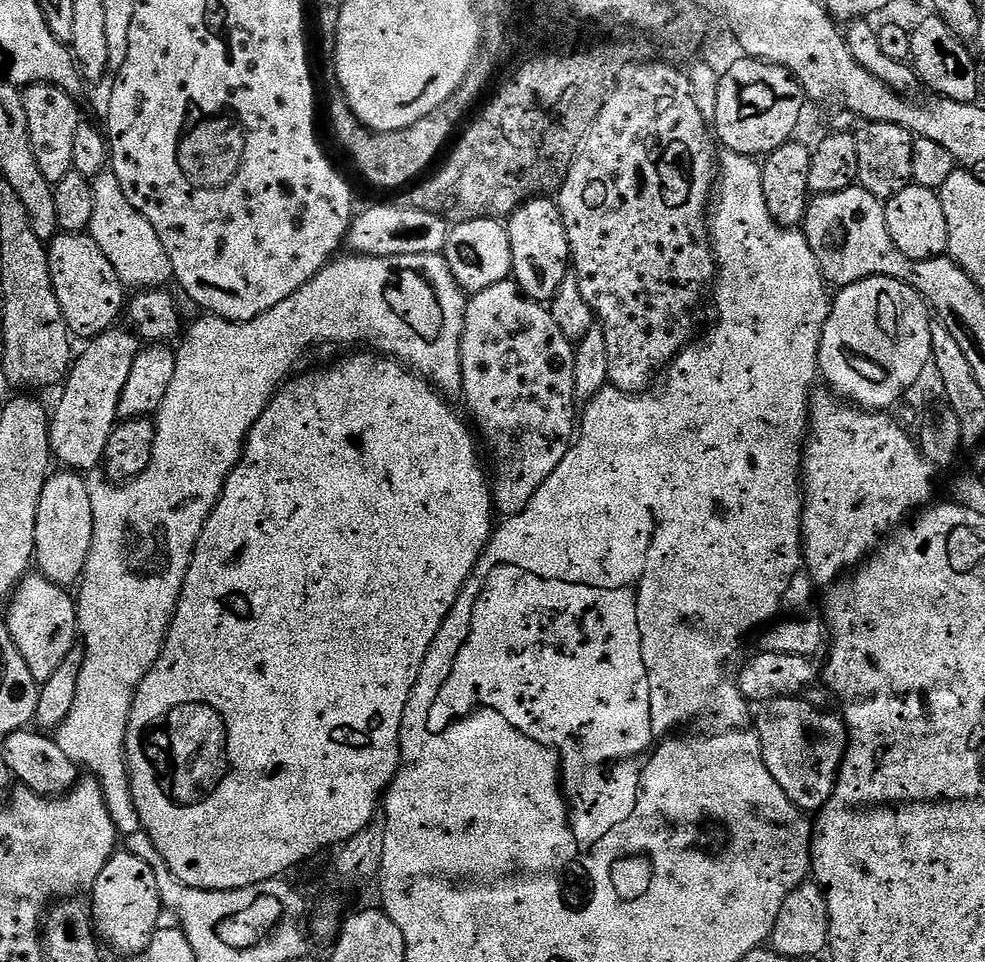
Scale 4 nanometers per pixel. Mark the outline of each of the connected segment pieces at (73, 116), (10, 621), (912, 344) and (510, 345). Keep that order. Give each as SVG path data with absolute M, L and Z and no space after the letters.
M30 84L23 89L24 105L26 106L26 122L30 142L34 150L34 158L38 158L38 166L42 174L53 186L62 182L66 174L74 171L74 137L82 127L80 108L77 97L66 94L53 84Z
M29 574L12 593L6 611L8 633L14 646L18 646L26 666L30 666L30 674L34 674L38 682L50 678L50 674L58 670L62 658L66 658L66 654L70 654L70 650L78 644L76 601L73 593L44 576Z
M871 276L846 284L835 293L828 310L828 320L822 330L819 375L835 395L857 408L892 410L896 403L900 404L905 399L923 368L932 359L930 334L933 323L923 296L909 284L889 276Z
M509 278L490 286L486 290L475 293L468 300L468 309L464 315L464 333L460 343L460 369L462 370L462 382L464 383L463 403L468 403L467 415L486 449L486 456L492 459L492 468L490 464L490 487L492 490L492 503L497 513L501 512L501 517L517 516L522 510L530 506L530 498L538 494L542 482L558 470L558 462L566 458L569 446L578 432L578 403L575 398L574 388L574 360L576 349L573 341L558 330L558 322L554 322L551 311L545 305L536 300L532 300L524 294L524 291L516 285L515 280Z

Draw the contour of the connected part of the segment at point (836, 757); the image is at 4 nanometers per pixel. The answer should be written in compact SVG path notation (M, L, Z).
M785 698L771 700L763 705L754 720L766 770L770 770L774 782L778 782L782 790L786 790L786 798L790 798L790 802L794 802L808 814L819 813L830 798L836 785L836 776L840 773L840 764L844 760L844 752L848 749L848 728L843 719L833 712L823 712L822 709L807 704L804 698Z

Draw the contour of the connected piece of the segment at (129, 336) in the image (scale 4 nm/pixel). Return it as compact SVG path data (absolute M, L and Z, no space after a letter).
M113 326L106 329L100 336L94 337L83 345L84 349L79 349L74 363L68 370L68 375L62 385L64 393L60 396L60 401L50 412L50 446L52 455L57 461L60 460L65 469L81 474L87 474L99 469L104 462L106 454L106 442L110 442L110 434L116 429L118 417L118 402L122 398L122 390L126 390L126 378L130 378L130 370L134 366L134 358L140 353L142 344L135 331L127 327Z

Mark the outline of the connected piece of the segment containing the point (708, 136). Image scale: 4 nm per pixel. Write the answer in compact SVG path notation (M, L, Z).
M636 62L632 65L633 68L628 68L621 76L619 73L615 77L614 87L609 91L598 118L594 118L594 126L590 126L586 138L578 146L576 157L566 174L566 182L560 187L558 203L560 217L568 235L570 264L578 278L578 286L582 286L582 298L586 298L586 302L591 306L592 315L606 338L609 358L608 384L623 392L635 394L651 388L661 369L671 364L672 359L693 343L697 335L696 307L703 296L705 299L706 289L716 279L716 257L712 254L712 242L708 234L708 213L718 175L718 151L716 152L717 145L714 143L709 121L694 103L688 76L680 73L683 71L674 64Z

